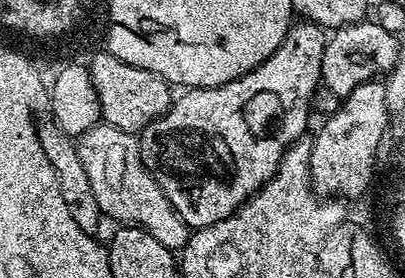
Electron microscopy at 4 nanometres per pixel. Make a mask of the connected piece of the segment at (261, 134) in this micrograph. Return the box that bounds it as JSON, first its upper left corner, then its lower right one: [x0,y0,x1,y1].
[136,20,323,228]

